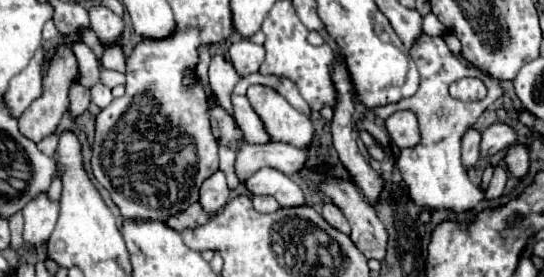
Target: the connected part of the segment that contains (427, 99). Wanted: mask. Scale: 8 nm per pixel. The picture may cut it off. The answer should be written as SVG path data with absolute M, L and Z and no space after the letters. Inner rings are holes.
M423 34L417 44L411 48L411 58L415 60L419 74L421 74L421 86L415 96L405 98L397 104L373 108L377 116L391 116L397 110L411 110L415 112L419 126L421 126L421 144L417 144L411 150L401 150L397 158L397 166L401 170L403 180L409 186L409 194L413 202L421 208L435 208L435 210L449 210L455 214L471 212L481 200L483 190L471 184L467 170L461 164L461 138L467 132L467 128L491 106L501 94L501 86L491 76L483 74L479 68L467 68L457 56L451 54L451 50L445 46L443 38L431 38ZM465 76L481 78L487 86L485 100L479 102L459 102L449 96L449 86Z

